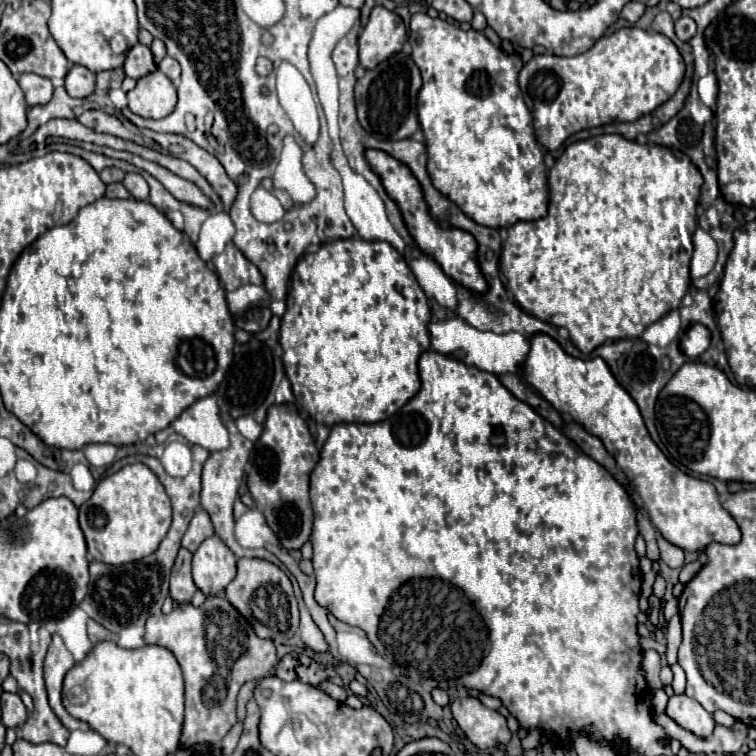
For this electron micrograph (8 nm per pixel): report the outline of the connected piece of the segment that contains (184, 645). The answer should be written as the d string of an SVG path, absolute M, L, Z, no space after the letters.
M207 597L201 607L179 603L169 615L153 615L145 625L145 643L167 647L179 661L185 677L185 723L181 745L207 743L217 747L237 723L235 699L243 683L273 673L277 651L271 639L255 635L251 623L225 599Z

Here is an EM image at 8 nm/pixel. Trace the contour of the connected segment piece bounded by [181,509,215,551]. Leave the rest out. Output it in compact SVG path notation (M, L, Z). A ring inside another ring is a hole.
M199 509L195 513L195 517L191 519L191 523L189 523L189 529L187 529L181 545L185 549L189 549L189 551L197 551L197 547L201 545L201 541L205 541L207 537L211 537L213 533L215 533L213 531L213 523L211 523L207 511Z

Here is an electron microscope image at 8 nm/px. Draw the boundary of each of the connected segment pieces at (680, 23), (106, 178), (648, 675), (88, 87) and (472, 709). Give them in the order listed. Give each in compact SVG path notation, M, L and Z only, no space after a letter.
M679 17L675 21L675 33L681 41L689 41L695 35L695 31L697 31L697 25L691 17Z
M107 167L107 169L103 169L99 173L99 177L101 177L103 183L117 183L117 181L123 181L125 173L121 169L117 169L117 167Z
M649 649L643 653L643 659L641 659L641 667L645 671L645 679L649 683L651 689L661 689L661 681L659 681L659 669L661 669L661 663L659 663L659 653L655 649Z
M73 65L65 75L65 89L71 97L89 97L95 89L95 73L83 65Z
M461 697L451 703L451 711L459 727L465 731L467 739L479 749L489 749L495 745L507 745L511 731L501 713L485 707L477 697Z

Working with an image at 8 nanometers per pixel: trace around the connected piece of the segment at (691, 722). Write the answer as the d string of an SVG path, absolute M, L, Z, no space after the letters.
M671 695L665 713L683 729L695 733L697 737L709 737L715 729L713 715L707 713L701 703L689 699L687 695Z

